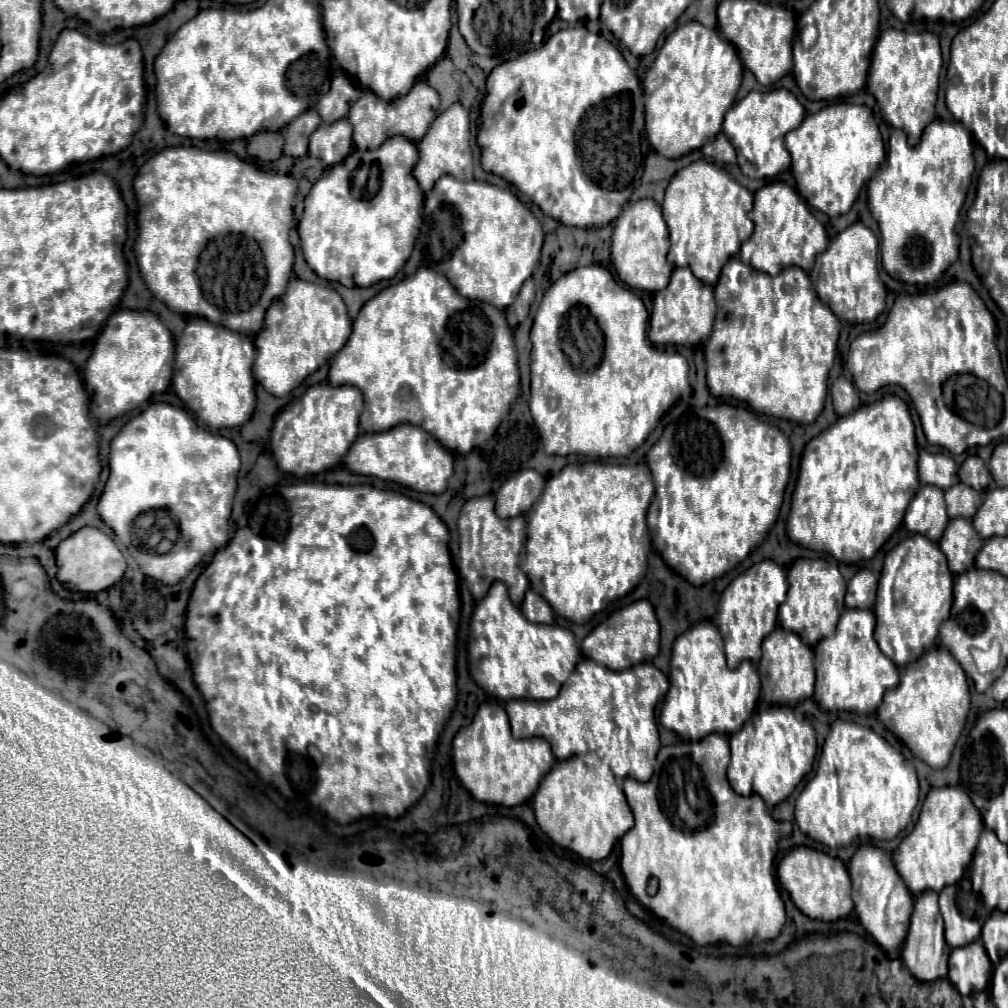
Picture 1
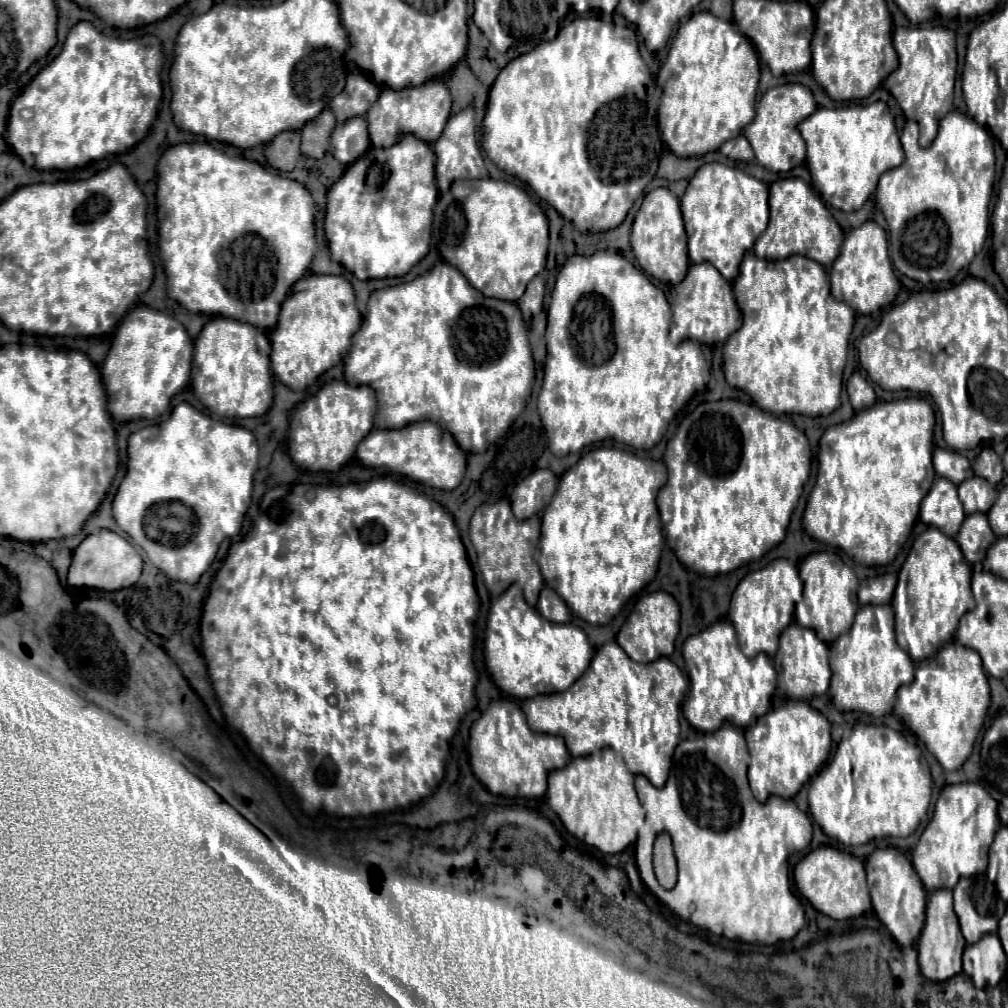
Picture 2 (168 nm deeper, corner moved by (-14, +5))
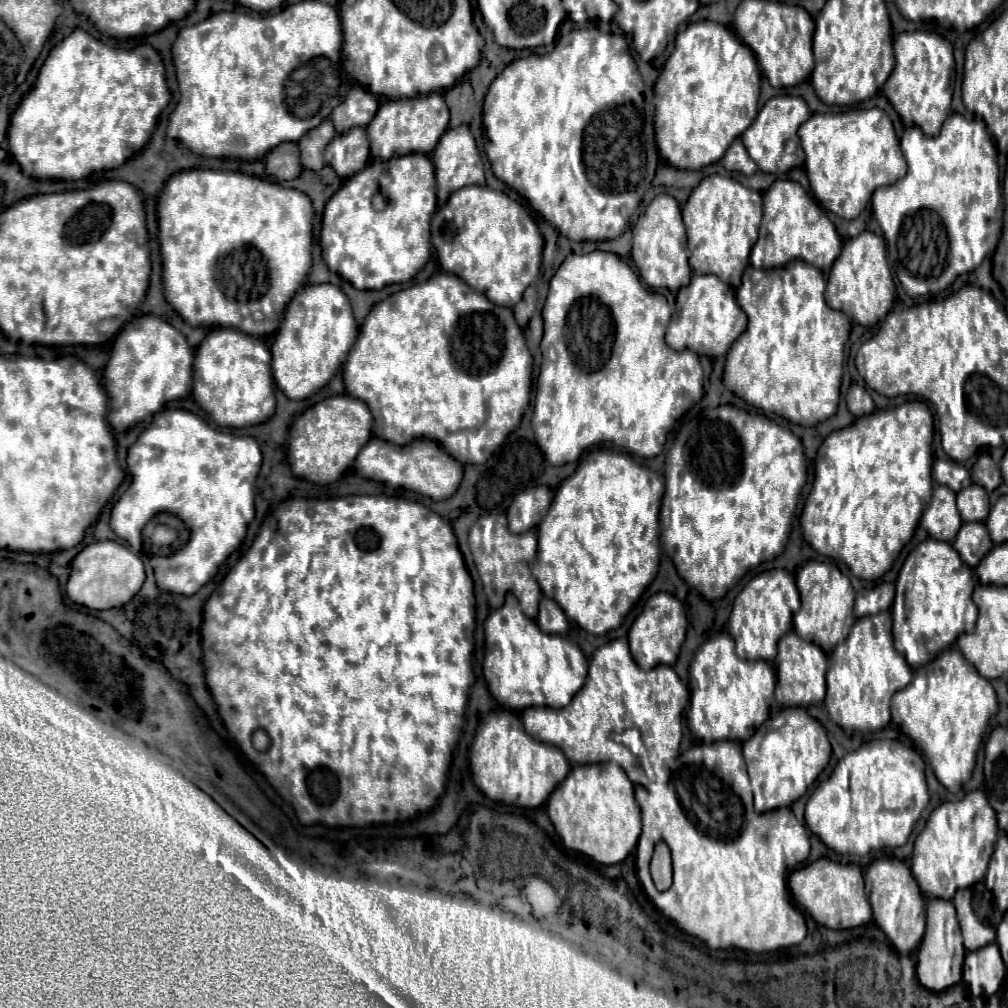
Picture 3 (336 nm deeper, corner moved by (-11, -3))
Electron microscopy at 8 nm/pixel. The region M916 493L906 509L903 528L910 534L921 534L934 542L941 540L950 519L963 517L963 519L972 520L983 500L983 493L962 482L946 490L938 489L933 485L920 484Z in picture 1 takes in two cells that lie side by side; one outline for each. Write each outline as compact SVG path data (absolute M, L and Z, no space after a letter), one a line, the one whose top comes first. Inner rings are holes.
M959 482L944 490L944 499L950 519L963 517L972 520L974 513L977 513L982 504L983 493Z
M920 484L916 493L906 509L903 528L910 534L921 534L938 542L950 520L944 490Z

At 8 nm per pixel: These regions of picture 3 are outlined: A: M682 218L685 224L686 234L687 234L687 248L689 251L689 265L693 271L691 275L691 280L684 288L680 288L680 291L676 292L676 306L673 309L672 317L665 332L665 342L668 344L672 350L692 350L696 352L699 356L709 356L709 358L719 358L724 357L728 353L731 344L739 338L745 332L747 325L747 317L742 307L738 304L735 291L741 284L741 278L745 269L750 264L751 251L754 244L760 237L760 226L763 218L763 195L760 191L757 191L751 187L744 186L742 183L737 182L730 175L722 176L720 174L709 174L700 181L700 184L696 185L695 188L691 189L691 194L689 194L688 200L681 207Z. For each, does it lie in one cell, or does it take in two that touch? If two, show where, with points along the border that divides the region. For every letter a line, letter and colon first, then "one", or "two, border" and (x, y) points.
A: two, border (693, 273), (712, 273), (717, 275), (735, 290)

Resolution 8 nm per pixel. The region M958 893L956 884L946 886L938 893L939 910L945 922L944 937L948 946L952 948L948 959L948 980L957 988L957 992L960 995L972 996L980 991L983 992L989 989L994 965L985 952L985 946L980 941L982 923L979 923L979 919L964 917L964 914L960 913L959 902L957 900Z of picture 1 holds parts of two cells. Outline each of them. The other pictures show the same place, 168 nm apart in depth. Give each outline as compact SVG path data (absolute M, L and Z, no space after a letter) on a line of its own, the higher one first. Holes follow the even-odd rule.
M956 884L946 886L938 893L939 910L944 919L944 934L950 948L960 948L980 938L982 923L973 917L964 917L958 905Z
M980 938L960 948L952 948L948 980L962 996L987 991L994 971Z

